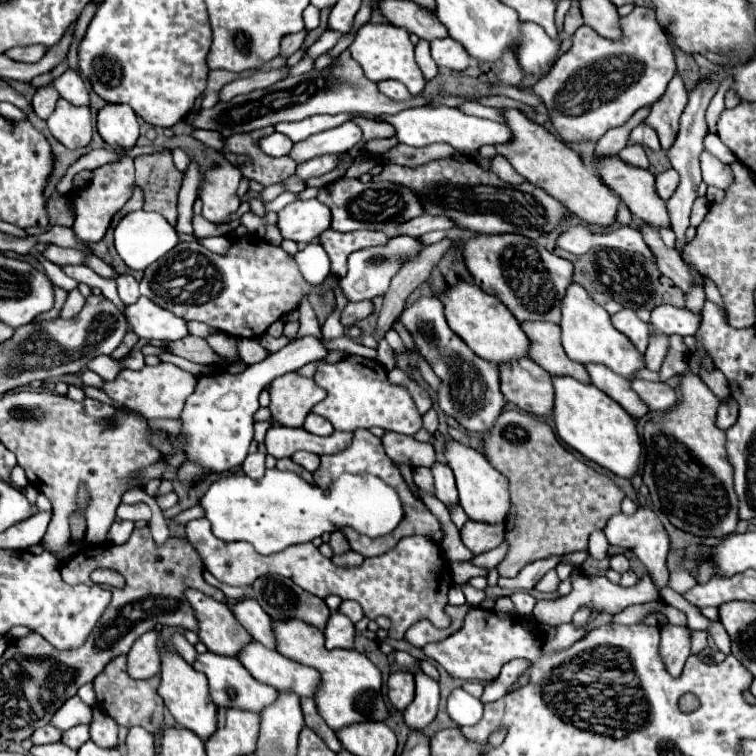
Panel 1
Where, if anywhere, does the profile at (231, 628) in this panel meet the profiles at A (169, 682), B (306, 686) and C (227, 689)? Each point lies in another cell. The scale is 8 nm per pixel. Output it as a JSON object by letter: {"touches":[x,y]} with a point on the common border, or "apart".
{"A":"apart","B":{"touches":[244,648]},"C":{"touches":[221,654]}}

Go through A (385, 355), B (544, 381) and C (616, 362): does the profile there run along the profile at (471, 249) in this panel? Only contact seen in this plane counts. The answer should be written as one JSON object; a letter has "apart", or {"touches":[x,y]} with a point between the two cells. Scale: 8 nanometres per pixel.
{"A":"apart","B":"apart","C":{"touches":[561,302]}}

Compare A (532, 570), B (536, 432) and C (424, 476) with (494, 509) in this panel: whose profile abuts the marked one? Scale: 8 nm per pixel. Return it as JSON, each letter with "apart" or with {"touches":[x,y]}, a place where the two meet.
{"A":"apart","B":{"touches":[508,482]},"C":"apart"}

